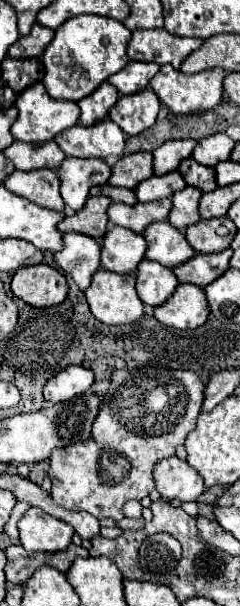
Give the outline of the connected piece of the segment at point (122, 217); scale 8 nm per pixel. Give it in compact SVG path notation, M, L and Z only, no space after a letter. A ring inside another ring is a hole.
M161 199L153 203L135 203L135 205L125 205L125 203L111 203L107 215L113 225L127 227L135 233L143 233L147 225L155 221L165 221L171 211L171 199Z

